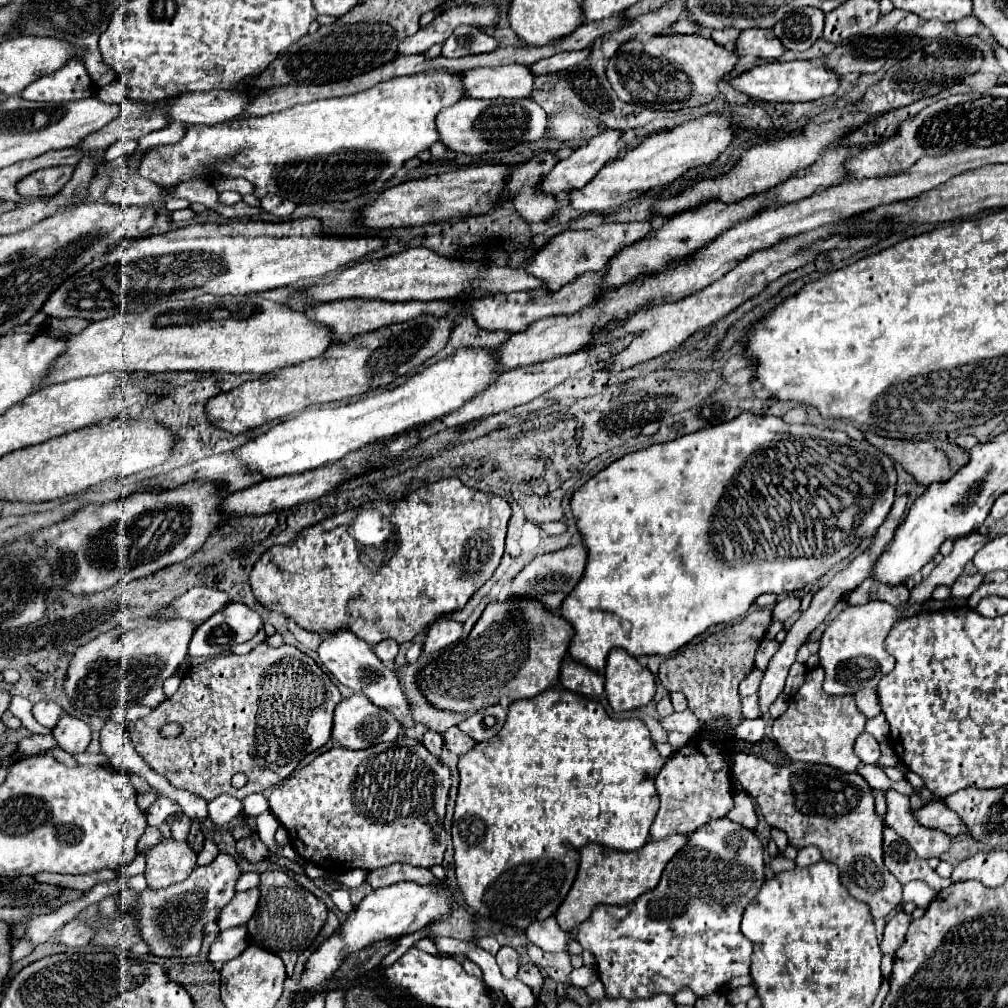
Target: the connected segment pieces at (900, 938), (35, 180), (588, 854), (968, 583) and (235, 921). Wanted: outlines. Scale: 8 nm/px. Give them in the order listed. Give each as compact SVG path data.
M915 908L913 914L905 914L903 910L897 912L885 926L885 934L883 934L883 940L881 940L881 952L889 954L889 956L895 956L897 948L905 942L905 934L907 934L907 928L909 928L911 920L921 918L923 912L925 912L923 908Z
M56 166L31 172L17 182L17 192L21 196L55 196L69 180L74 166Z
M675 834L659 842L649 840L643 848L631 850L631 852L605 848L601 844L587 844L587 848L583 848L581 852L581 864L579 864L575 884L571 886L567 898L555 912L559 928L565 932L573 932L575 928L581 926L583 920L591 916L595 906L625 906L637 896L641 896L643 892L649 892L651 888L655 888L663 868L685 842L687 842L685 834Z
M961 574L961 576L955 580L955 584L953 584L951 596L955 596L955 598L969 598L971 592L977 590L981 582L983 582L983 576L981 576L981 574L973 574L973 576Z
M251 888L247 892L237 892L235 898L223 908L223 912L217 920L217 926L221 930L227 930L227 928L247 924L247 920L253 916L253 912L257 908L257 902L259 902L259 890L257 888Z

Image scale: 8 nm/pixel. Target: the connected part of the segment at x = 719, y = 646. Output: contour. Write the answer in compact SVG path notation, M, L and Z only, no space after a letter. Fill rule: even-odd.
M763 608L759 612L751 612L739 622L725 626L719 632L705 636L697 644L689 644L681 648L677 654L669 656L659 664L659 680L667 692L683 692L689 700L689 710L699 718L703 730L713 730L719 718L727 718L729 734L741 724L741 696L739 682L753 670L755 666L755 650L763 640L767 628L771 624L771 610Z

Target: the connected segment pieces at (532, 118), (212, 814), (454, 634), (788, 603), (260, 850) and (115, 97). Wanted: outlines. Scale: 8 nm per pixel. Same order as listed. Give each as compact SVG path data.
M463 98L453 106L443 108L437 118L439 140L453 152L477 156L485 152L499 152L513 148L519 142L537 140L547 128L545 110L531 98L493 98L493 100L475 100Z
M217 796L209 802L209 818L215 826L225 826L235 820L243 810L241 800L233 800L231 796Z
M447 618L433 622L427 628L423 652L437 652L437 650L445 648L447 644L453 644L455 640L459 640L461 632L463 632L463 624L459 624L459 622L453 622L453 620L447 620Z
M787 596L783 600L779 600L773 608L773 620L777 622L785 622L789 616L793 616L799 610L799 598Z
M259 836L241 838L241 840L237 840L235 848L237 848L237 854L239 854L241 858L245 858L247 862L251 862L251 864L253 864L253 862L259 862L259 860L263 860L263 858L269 856L269 850L267 850L267 846L261 842Z
M115 80L115 82L107 84L107 86L103 86L103 88L97 92L97 98L99 98L101 102L105 102L105 104L121 104L123 98L125 98L125 92L127 92L125 84L119 82L119 80Z

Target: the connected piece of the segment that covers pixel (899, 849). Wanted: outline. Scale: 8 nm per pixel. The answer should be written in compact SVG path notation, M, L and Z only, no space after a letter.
M885 826L885 830L883 830L883 856L885 856L887 870L901 884L907 884L911 880L923 880L937 892L951 884L949 878L941 878L935 870L931 870L927 860L923 860L915 852L911 852L909 844L889 826Z

